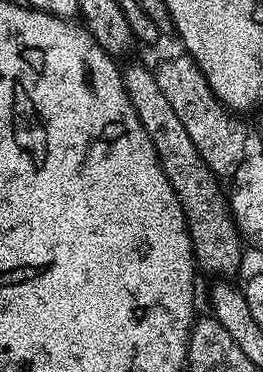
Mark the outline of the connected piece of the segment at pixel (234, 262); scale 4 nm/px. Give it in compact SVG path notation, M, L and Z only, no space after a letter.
M133 63L128 68L122 70L121 76L125 82L125 92L129 94L131 105L143 125L147 129L147 137L151 137L153 147L157 150L157 156L161 162L161 168L165 170L165 175L169 179L169 184L175 189L177 200L181 202L181 208L185 214L185 225L193 242L193 257L198 268L201 267L213 277L233 277L236 273L241 259L243 257L243 237L237 228L237 222L233 219L233 212L229 210L229 200L226 192L221 191L219 179L213 174L207 164L204 163L203 157L200 156L199 150L183 129L182 122L179 121L177 114L171 109L170 102L163 97L162 90L156 84L156 77L152 70L147 69L141 63Z

